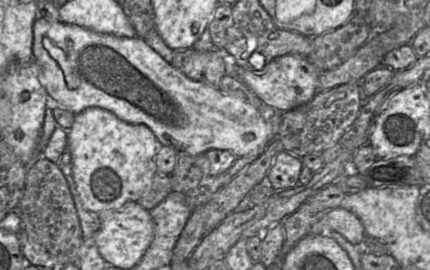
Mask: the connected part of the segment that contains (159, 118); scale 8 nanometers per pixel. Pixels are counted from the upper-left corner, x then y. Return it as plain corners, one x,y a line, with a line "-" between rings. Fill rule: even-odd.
44,17
35,21
33,34
34,61
40,66
39,79
49,95
49,101
74,114
88,107
106,109
127,123
148,126
161,145
192,156
204,154
210,149
228,150
237,157
258,155
272,140
270,124
252,104
187,77
140,37
98,33

